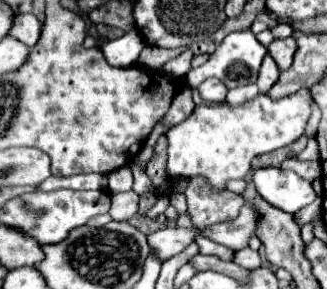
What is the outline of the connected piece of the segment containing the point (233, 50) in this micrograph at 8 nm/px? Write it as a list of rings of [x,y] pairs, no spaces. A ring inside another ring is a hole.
[[[250,30],[234,32],[228,38],[224,38],[224,42],[216,48],[216,52],[210,56],[210,60],[206,64],[202,64],[200,68],[192,68],[188,72],[188,84],[192,88],[198,88],[200,82],[204,78],[210,78],[210,76],[222,78],[222,82],[226,82],[228,88],[236,88],[236,86],[242,86],[242,84],[256,82],[258,68],[260,68],[264,56],[266,56],[266,48],[256,40],[256,36]]]

